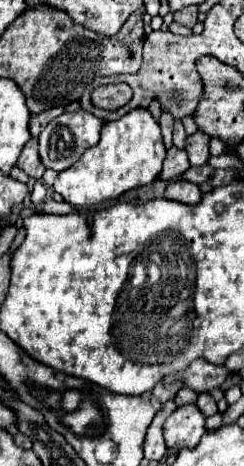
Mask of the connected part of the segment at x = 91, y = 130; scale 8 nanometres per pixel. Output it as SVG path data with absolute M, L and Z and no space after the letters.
M78 110L78 112L64 112L62 116L54 118L40 134L40 158L42 164L46 168L52 168L56 172L62 172L66 168L70 168L86 148L94 146L100 138L100 128L102 128L102 120L96 118L94 114L86 112L86 110Z

